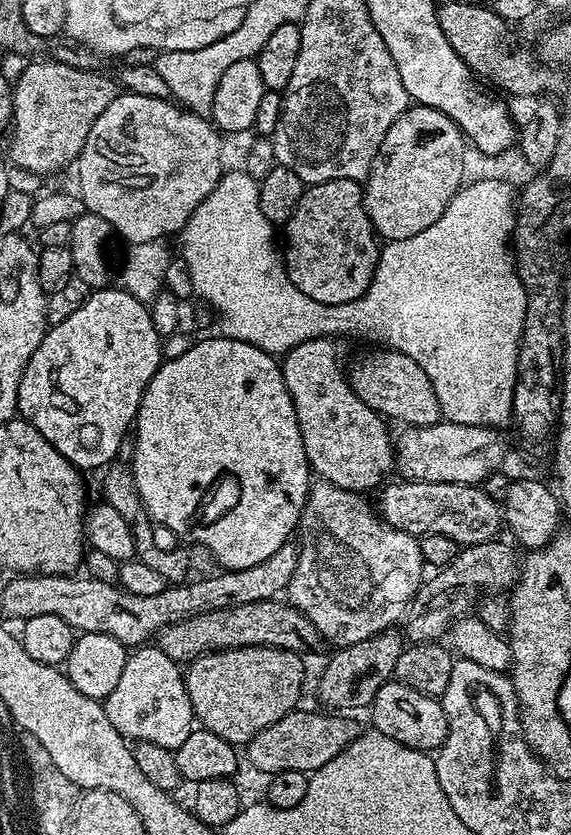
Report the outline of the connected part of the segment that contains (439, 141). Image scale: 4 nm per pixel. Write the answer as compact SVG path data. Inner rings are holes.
M416 104L396 119L394 126L386 130L386 138L382 138L370 174L362 184L364 209L377 237L385 241L414 238L414 234L422 234L442 218L466 180L464 146L464 133L438 109Z

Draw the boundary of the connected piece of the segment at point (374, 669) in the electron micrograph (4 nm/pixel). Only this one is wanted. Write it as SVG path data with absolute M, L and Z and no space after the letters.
M392 628L350 647L337 649L323 670L318 684L321 700L332 707L329 708L332 710L369 707L381 686L395 675L398 658L401 657L403 649L404 640L401 633Z

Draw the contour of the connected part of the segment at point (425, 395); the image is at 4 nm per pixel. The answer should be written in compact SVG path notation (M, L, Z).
M392 349L380 350L364 357L349 371L351 388L362 402L382 416L402 421L409 427L432 425L441 420L438 396L426 372L412 358Z

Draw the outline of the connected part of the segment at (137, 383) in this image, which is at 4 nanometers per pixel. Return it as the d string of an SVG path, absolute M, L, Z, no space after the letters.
M112 287L93 291L62 322L49 327L38 350L34 350L18 386L16 410L19 419L34 426L34 430L38 430L38 434L42 434L62 458L81 470L103 469L119 457L116 455L120 452L120 443L133 427L142 394L162 363L162 338L158 330L154 330L151 311L124 288Z

